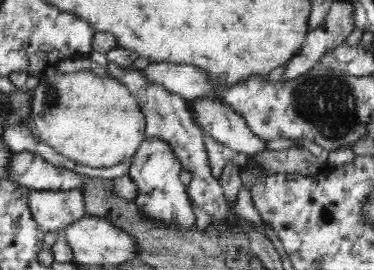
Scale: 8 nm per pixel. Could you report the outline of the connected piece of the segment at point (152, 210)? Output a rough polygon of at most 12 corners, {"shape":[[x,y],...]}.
{"shape":[[146,139],[129,161],[144,220],[197,230],[173,149]]}

